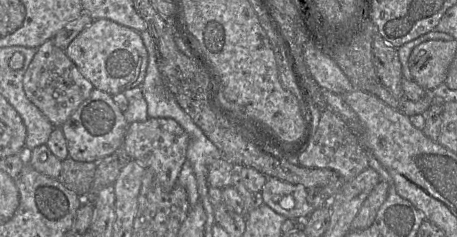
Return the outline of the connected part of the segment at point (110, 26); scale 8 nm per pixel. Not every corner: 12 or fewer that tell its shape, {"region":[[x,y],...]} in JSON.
{"region":[[96,19],[65,50],[110,95],[141,86],[138,31]]}

